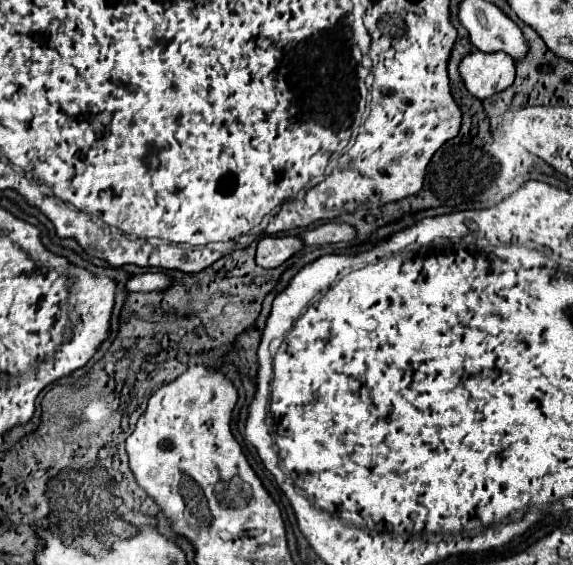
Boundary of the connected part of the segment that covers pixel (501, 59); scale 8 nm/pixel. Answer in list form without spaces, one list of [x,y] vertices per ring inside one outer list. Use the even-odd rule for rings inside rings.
[[[474,51],[462,59],[460,75],[476,99],[488,99],[514,83],[516,67],[514,59],[506,53]]]

